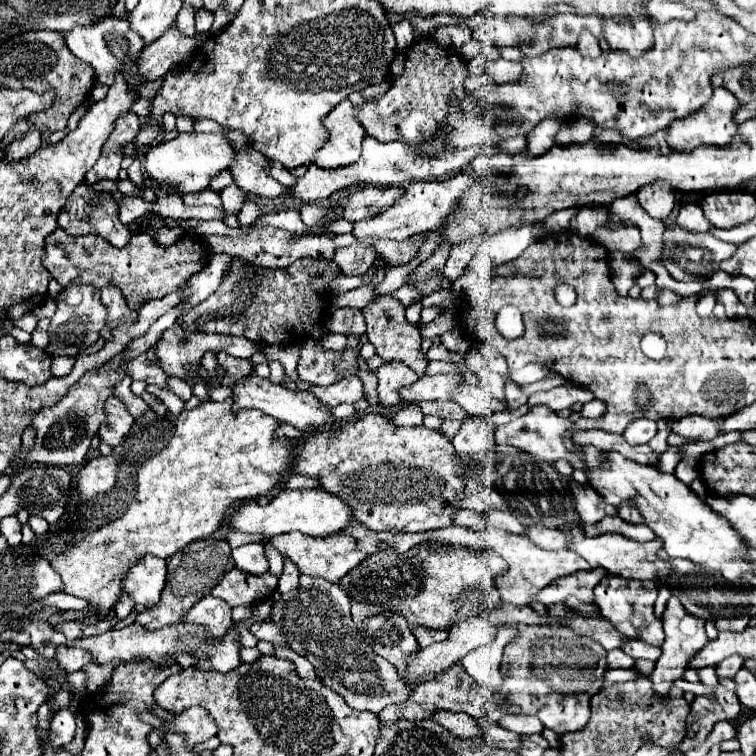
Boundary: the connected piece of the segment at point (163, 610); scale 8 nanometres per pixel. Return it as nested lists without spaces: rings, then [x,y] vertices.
[[[200,539],[190,545],[186,545],[182,551],[178,551],[170,561],[168,561],[168,575],[166,575],[166,587],[162,591],[162,599],[158,601],[156,607],[150,607],[142,613],[138,613],[136,621],[148,631],[178,623],[186,609],[190,609],[202,595],[210,593],[212,587],[220,583],[220,579],[234,567],[234,561],[230,559],[230,547],[222,539]]]

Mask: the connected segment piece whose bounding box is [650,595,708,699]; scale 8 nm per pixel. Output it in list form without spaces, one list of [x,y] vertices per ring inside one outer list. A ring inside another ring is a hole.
[[[674,595],[670,597],[670,601],[666,605],[662,621],[664,621],[666,639],[664,639],[664,645],[662,645],[662,657],[656,661],[656,669],[652,671],[650,681],[652,681],[654,695],[666,699],[670,695],[672,687],[674,687],[674,681],[684,679],[684,673],[690,669],[690,659],[708,643],[708,637],[706,637],[706,631],[704,631],[704,619],[690,615],[682,607],[678,597],[674,597]]]

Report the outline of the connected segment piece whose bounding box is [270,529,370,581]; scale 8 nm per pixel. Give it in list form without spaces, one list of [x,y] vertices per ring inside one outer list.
[[[344,529],[332,533],[332,535],[324,535],[324,537],[310,537],[310,535],[302,535],[302,533],[286,533],[286,535],[278,535],[274,539],[270,539],[270,543],[286,557],[290,557],[300,573],[306,575],[322,575],[324,579],[330,581],[338,581],[342,579],[350,569],[354,569],[356,565],[364,563],[370,555],[360,551],[356,545],[356,539],[352,535],[348,535]]]

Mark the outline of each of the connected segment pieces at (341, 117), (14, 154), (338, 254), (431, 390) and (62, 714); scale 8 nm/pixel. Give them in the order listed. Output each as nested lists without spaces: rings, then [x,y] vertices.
[[[344,99],[322,119],[322,123],[328,129],[328,141],[316,153],[314,163],[326,169],[354,163],[354,159],[358,159],[358,155],[362,153],[362,139],[366,133],[354,119],[352,103]]]
[[[37,130],[30,131],[24,135],[24,139],[18,139],[7,148],[6,157],[3,161],[11,162],[28,156],[35,152],[42,143],[42,136]]]
[[[363,243],[337,248],[333,256],[341,274],[345,276],[365,274],[377,259],[379,256],[375,249]]]
[[[424,375],[410,387],[402,387],[400,399],[406,403],[424,399],[450,399],[450,393],[460,381],[460,375]]]
[[[68,709],[58,711],[50,725],[50,741],[52,743],[70,743],[74,739],[74,731],[76,731],[74,719],[76,719],[76,715],[72,711],[68,711]]]

